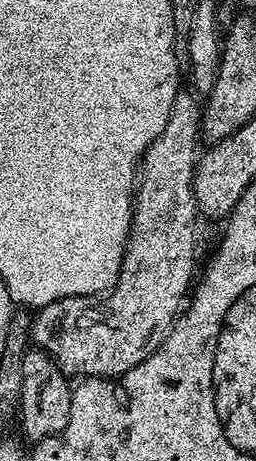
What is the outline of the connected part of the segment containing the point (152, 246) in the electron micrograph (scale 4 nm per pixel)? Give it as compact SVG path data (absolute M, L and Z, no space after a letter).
M177 91L170 118L166 118L166 130L158 134L155 142L140 157L138 183L134 188L132 202L132 221L128 230L128 241L124 247L122 266L114 287L107 293L106 298L67 296L50 302L35 313L34 323L31 325L31 339L45 352L51 353L69 377L119 378L126 375L131 368L138 366L150 354L154 354L158 346L162 346L162 342L168 337L168 331L172 329L185 307L186 297L194 284L192 271L196 268L198 209L196 195L192 189L192 178L196 173L198 159L196 140L201 139L202 104L195 91L184 91Z

